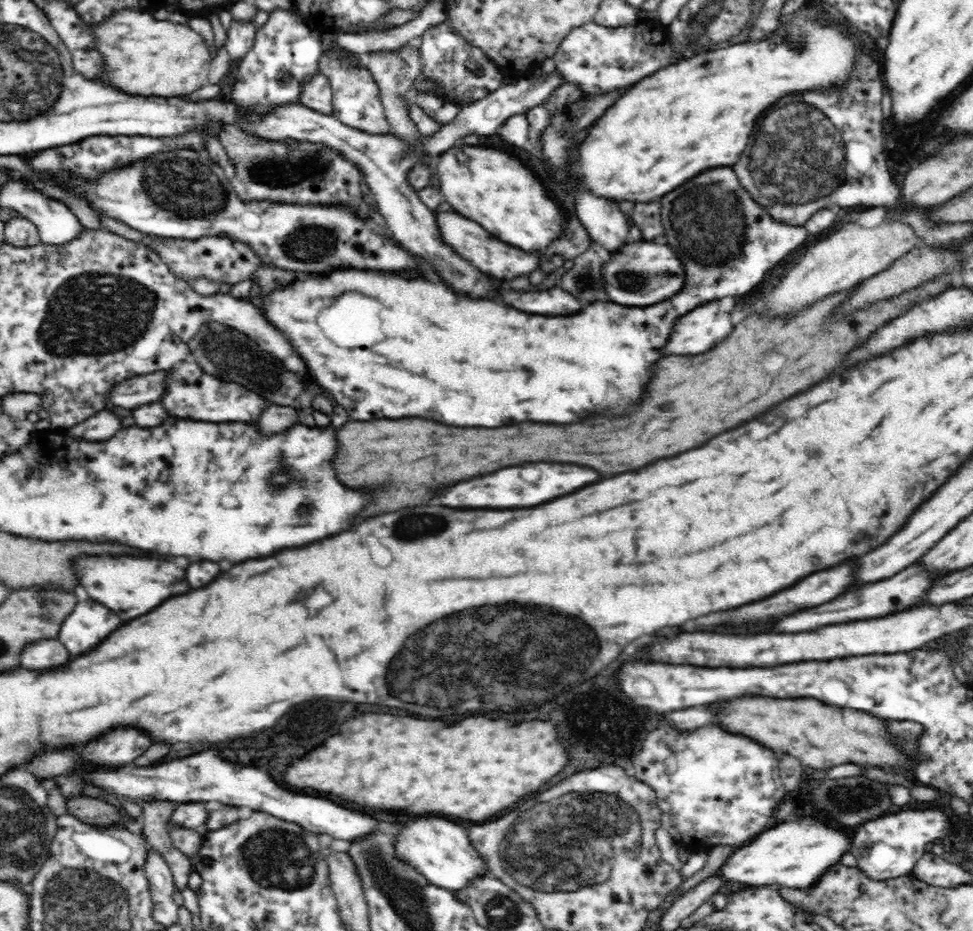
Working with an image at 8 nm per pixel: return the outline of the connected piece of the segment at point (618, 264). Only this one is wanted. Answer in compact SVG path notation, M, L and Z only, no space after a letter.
M663 241L624 243L610 262L602 266L604 288L608 300L624 306L650 306L670 298L683 286L684 271L673 250Z

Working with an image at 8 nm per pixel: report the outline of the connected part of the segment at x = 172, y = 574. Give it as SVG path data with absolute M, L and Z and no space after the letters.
M80 556L74 560L72 570L88 596L108 606L122 620L138 618L138 614L146 614L146 610L152 610L158 602L164 602L170 594L182 594L182 590L188 590L184 570L174 562L154 556Z

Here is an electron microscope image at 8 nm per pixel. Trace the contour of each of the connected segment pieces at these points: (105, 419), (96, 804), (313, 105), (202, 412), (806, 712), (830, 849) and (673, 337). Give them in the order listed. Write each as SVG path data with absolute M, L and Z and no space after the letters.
M110 406L98 411L94 416L87 418L71 428L72 436L87 439L90 442L102 442L112 438L121 430L122 419L111 410Z
M65 798L65 802L68 814L80 819L82 823L100 828L124 824L122 814L102 798Z
M318 72L310 78L310 82L306 82L302 86L299 104L315 111L321 111L325 115L330 115L333 112L332 99L333 94L328 77Z
M192 357L182 359L172 368L159 371L164 374L164 392L161 400L170 415L179 419L204 420L210 422L252 423L268 406L268 402L258 394L247 390L236 381L223 381L208 374Z
M742 696L734 698L730 702L716 704L718 712L718 726L730 734L742 734L756 742L760 742L766 748L780 750L786 755L796 756L804 766L816 769L830 769L836 764L846 762L858 762L858 764L870 764L870 766L894 766L910 772L914 768L916 758L904 758L896 744L892 744L886 738L884 732L884 719L872 714L860 712L860 710L836 708L826 706L814 698L766 698L766 696Z
M812 818L776 823L755 837L752 844L742 845L730 858L726 858L724 866L718 870L719 880L752 886L809 887L827 867L840 861L845 852L850 852L851 844L851 838L842 830L828 828Z
M717 301L694 307L672 324L674 328L667 337L668 342L659 354L686 356L712 350L722 338L732 332L734 322L730 322L730 316L730 312L718 309Z

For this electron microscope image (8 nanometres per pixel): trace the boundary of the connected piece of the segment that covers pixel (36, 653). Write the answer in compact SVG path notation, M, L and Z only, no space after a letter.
M40 640L26 644L20 654L20 664L30 666L30 670L46 670L58 666L58 662L66 662L66 658L70 658L70 654L60 640Z

